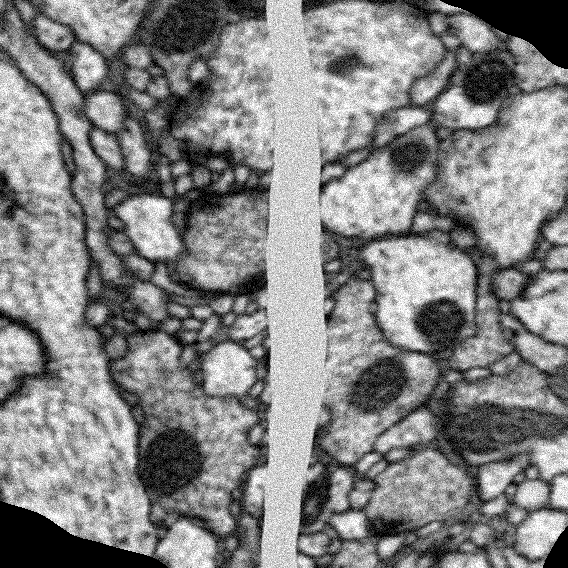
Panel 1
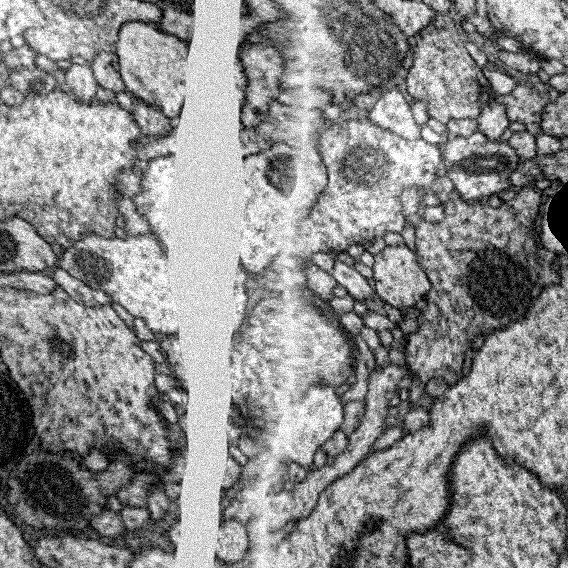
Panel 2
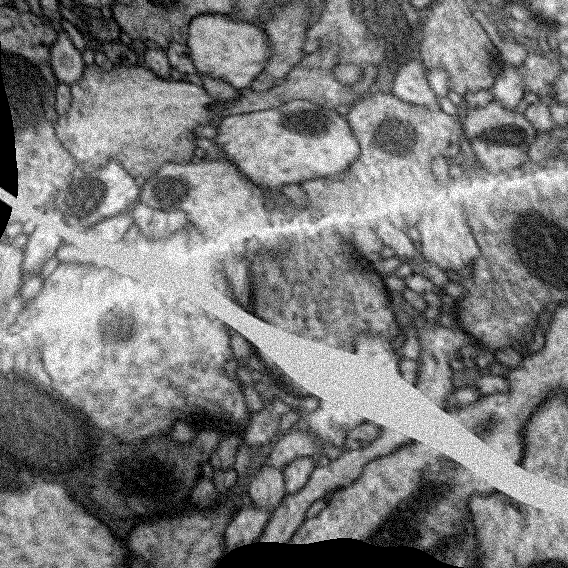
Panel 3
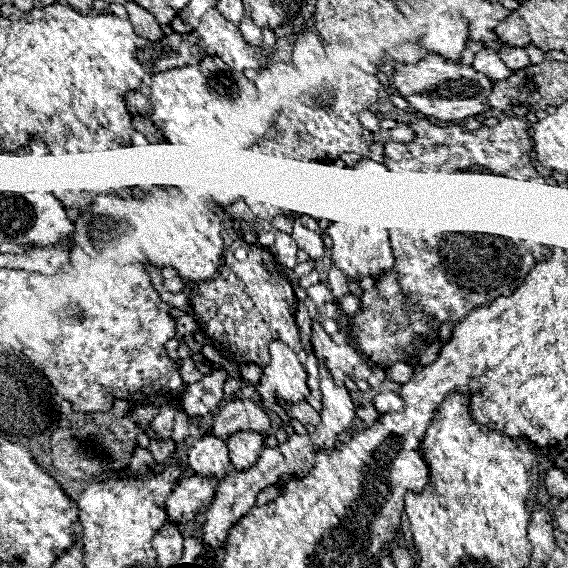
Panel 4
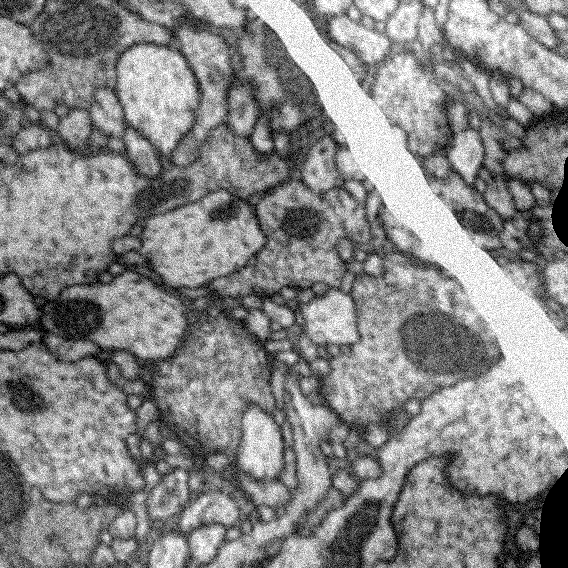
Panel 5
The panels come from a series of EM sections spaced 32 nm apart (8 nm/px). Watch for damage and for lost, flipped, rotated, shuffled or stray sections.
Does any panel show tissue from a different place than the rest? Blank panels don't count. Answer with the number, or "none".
none

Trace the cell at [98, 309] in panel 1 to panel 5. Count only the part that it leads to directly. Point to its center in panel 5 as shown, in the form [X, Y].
[366, 468]

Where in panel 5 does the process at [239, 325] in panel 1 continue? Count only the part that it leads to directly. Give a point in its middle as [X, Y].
[286, 317]

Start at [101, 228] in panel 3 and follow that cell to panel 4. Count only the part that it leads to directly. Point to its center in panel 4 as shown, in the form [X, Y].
[46, 260]

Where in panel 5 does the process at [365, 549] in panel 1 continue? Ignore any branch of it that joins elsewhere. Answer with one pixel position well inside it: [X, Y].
[495, 143]

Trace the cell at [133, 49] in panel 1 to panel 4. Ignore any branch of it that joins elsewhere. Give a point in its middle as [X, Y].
[142, 461]

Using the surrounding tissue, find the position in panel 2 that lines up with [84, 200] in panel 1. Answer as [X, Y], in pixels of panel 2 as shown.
[312, 496]

